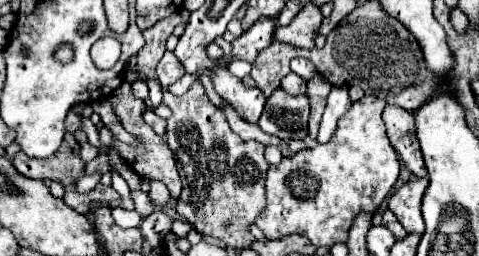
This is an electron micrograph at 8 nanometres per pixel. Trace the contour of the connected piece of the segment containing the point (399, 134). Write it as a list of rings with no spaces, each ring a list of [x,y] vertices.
[[[388,105],[384,109],[384,123],[388,129],[388,137],[398,151],[404,165],[416,175],[426,177],[426,165],[420,151],[420,143],[416,137],[416,125],[414,125],[414,113],[406,111],[402,107]]]

